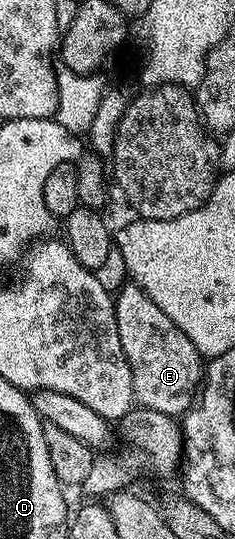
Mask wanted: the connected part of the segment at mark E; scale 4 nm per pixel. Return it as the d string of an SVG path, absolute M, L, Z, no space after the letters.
M131 281L125 282L126 285L119 292L115 292L116 301L116 320L118 321L118 338L122 341L122 353L126 353L126 361L130 365L132 374L132 394L135 402L141 407L166 413L173 417L183 416L184 412L191 409L192 404L204 382L204 373L206 370L205 356L194 349L194 341L150 301L150 297L145 291Z

